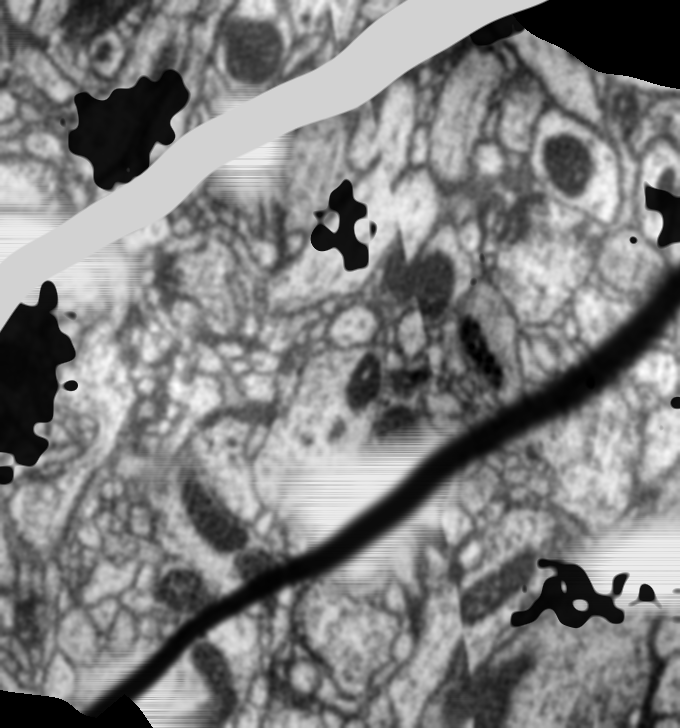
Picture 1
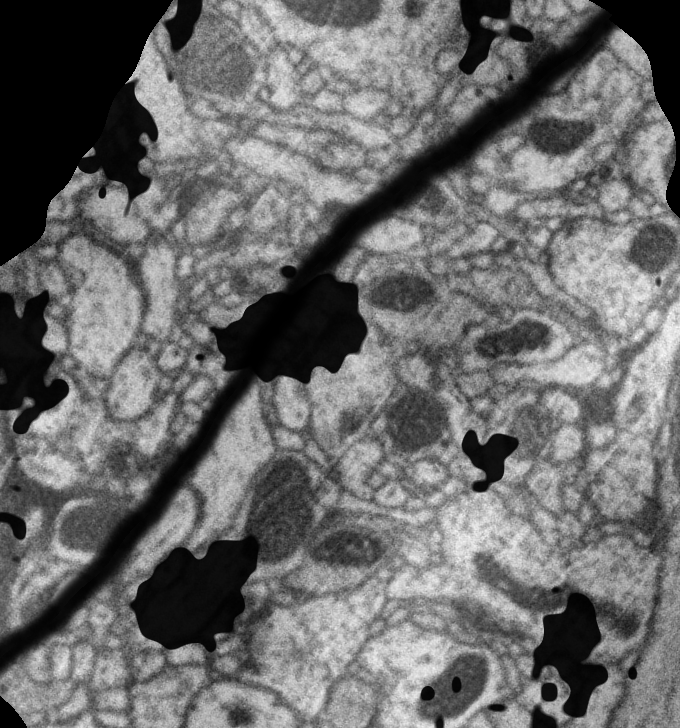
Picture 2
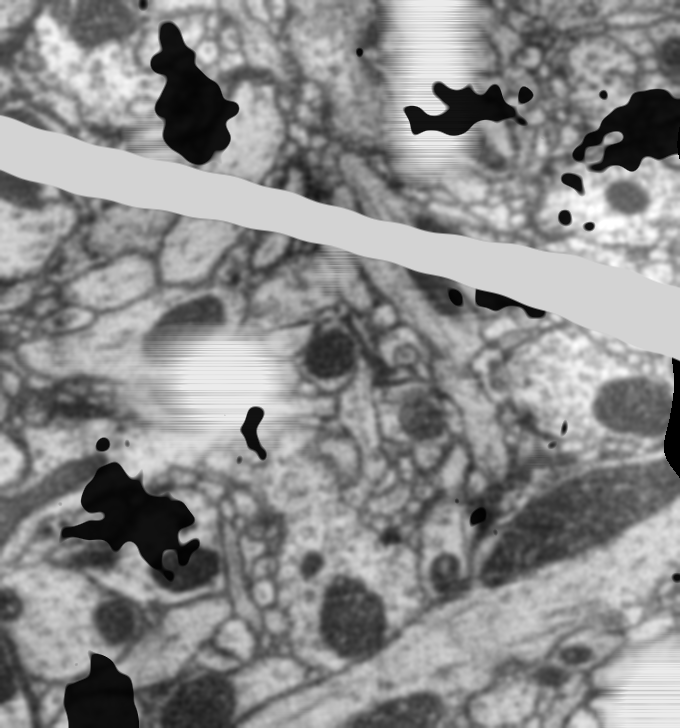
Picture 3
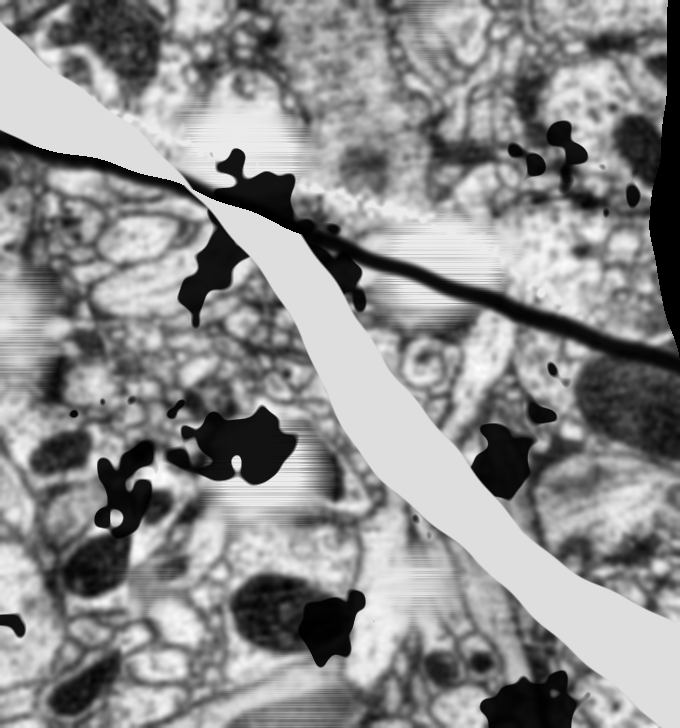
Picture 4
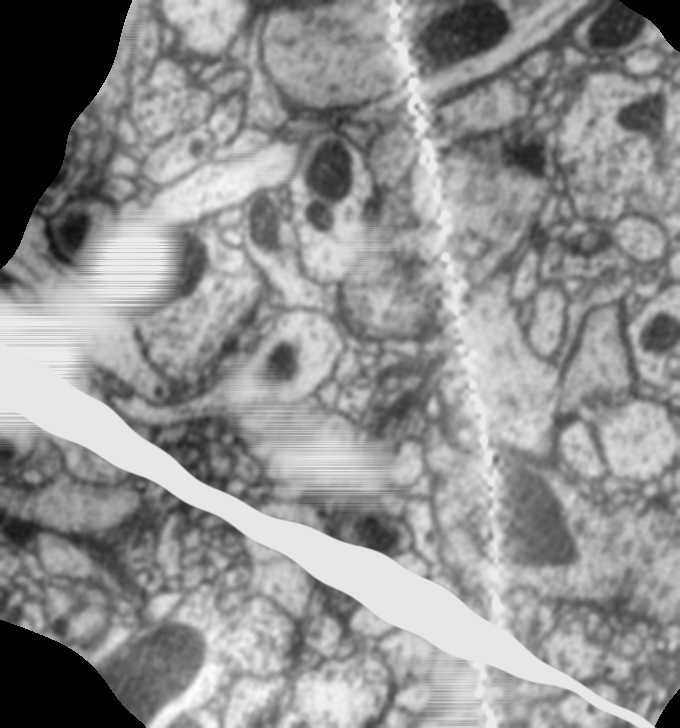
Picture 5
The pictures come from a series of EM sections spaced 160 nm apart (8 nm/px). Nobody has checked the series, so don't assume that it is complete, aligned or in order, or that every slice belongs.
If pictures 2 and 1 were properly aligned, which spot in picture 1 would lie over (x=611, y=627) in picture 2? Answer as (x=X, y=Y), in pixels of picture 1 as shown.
(x=623, y=456)

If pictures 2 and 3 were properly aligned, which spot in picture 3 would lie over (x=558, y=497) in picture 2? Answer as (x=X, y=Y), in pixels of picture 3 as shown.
(x=394, y=488)

